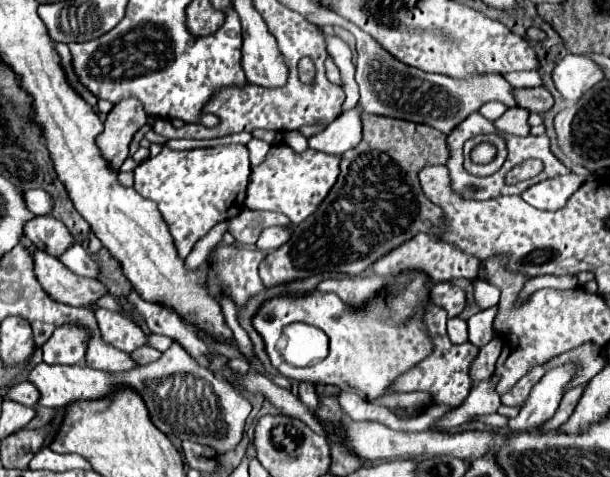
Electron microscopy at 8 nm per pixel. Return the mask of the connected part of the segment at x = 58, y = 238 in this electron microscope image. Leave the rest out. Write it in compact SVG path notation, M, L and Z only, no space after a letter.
M35 216L23 226L23 234L41 250L47 250L51 256L59 256L59 252L67 250L73 244L71 234L67 228L53 218L47 216Z

